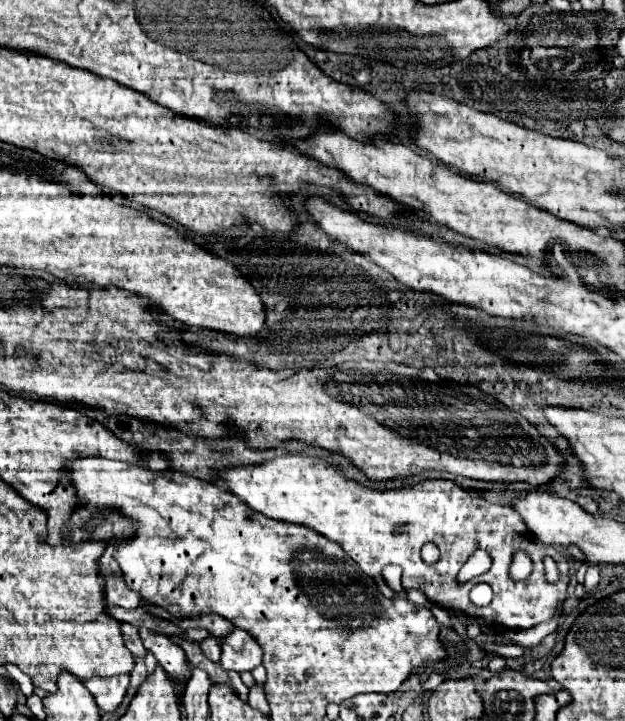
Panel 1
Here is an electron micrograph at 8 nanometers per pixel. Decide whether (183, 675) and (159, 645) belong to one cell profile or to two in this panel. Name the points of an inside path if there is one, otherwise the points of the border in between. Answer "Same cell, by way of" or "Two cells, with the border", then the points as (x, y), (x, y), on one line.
Same cell, by way of (173, 658)

